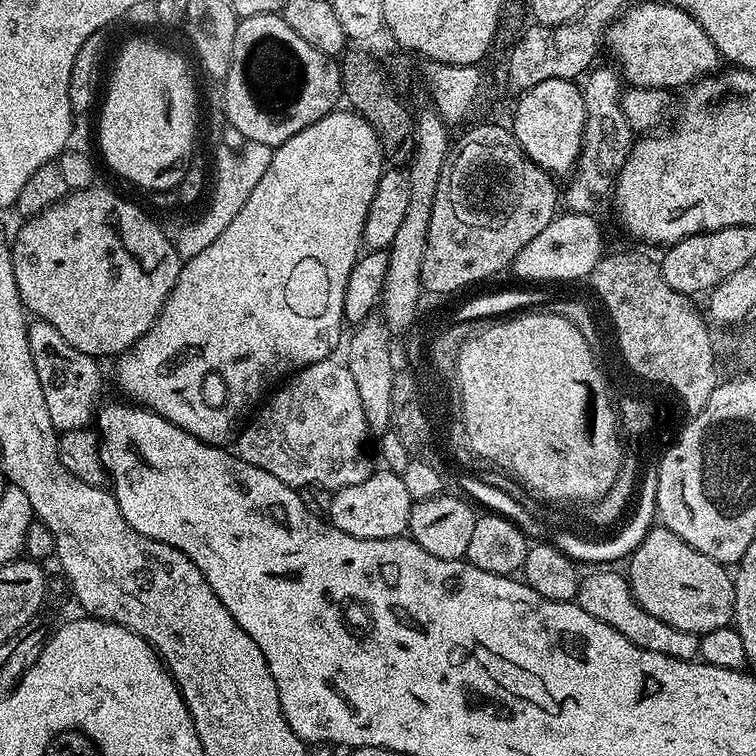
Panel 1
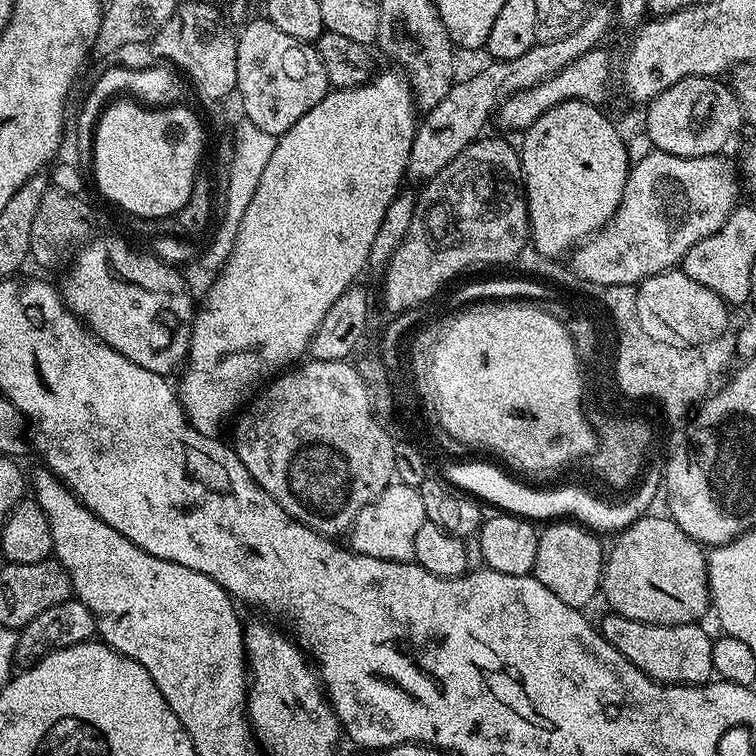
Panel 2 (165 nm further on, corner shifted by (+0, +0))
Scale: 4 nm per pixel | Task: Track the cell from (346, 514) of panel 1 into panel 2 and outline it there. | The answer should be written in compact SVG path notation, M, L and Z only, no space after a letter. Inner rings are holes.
M393 482L377 500L370 502L356 515L350 529L351 551L390 562L407 564L415 561L414 537L418 535L418 530L422 530L424 523L426 509L422 506L420 489Z

